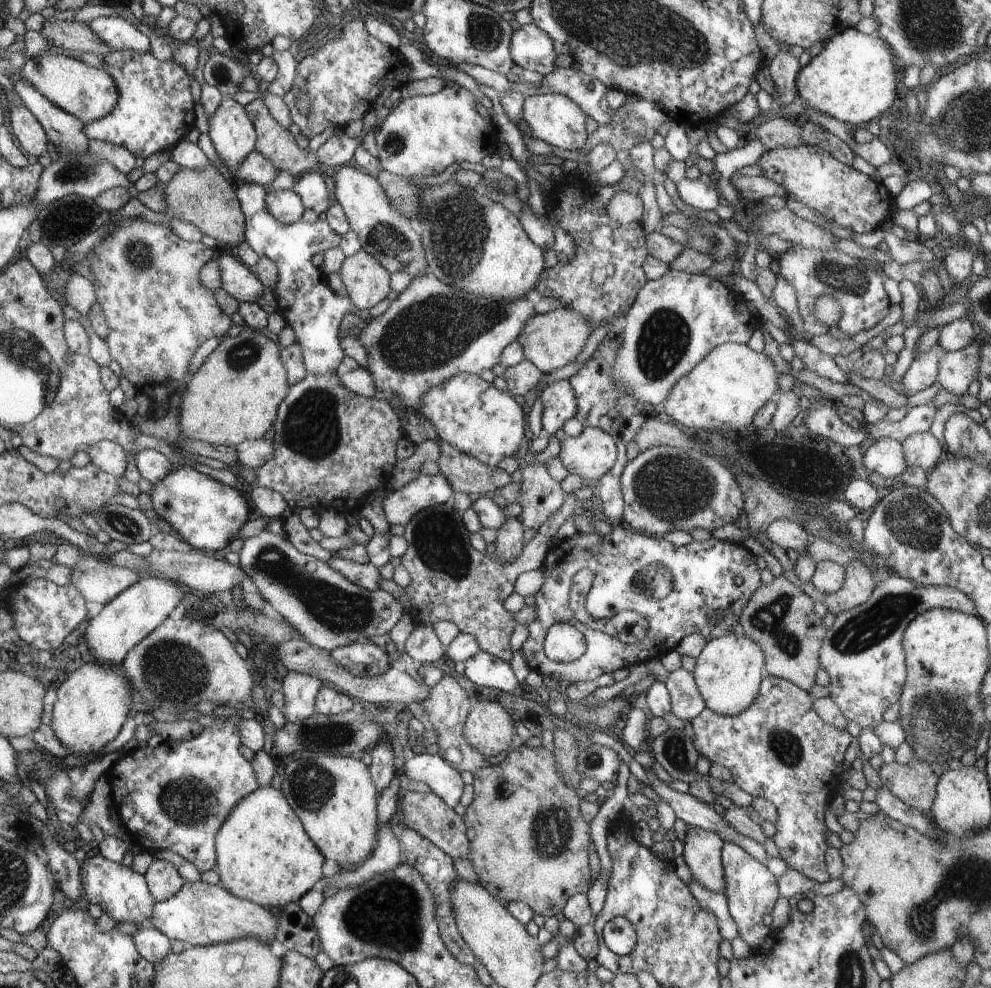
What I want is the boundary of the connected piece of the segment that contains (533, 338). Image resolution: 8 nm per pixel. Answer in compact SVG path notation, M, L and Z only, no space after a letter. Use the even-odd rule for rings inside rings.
M561 307L545 314L536 314L527 322L526 328L519 334L517 341L522 345L526 359L535 363L541 371L551 373L574 362L591 333L590 320L585 319L578 311Z

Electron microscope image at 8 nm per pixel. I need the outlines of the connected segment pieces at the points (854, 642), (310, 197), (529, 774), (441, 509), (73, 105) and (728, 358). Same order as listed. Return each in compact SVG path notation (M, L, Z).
M894 574L882 579L874 587L866 602L838 613L834 624L827 630L818 660L820 666L828 672L830 677L830 682L827 686L829 688L829 697L850 723L856 723L861 728L874 727L883 721L882 714L886 712L886 709L895 702L899 702L907 677L905 650L900 644L905 628L918 615L932 609L950 609L974 615L975 606L971 598L952 587L939 587L936 585L921 587L920 585L915 585L911 580Z
M304 173L295 179L291 188L301 198L304 208L310 208L318 215L330 208L328 186L324 176L319 173Z
M526 745L517 747L513 752L509 753L507 758L498 765L492 765L490 767L484 767L483 769L474 771L474 782L472 786L474 788L474 795L472 803L466 807L466 812L463 816L467 835L469 840L469 853L467 857L472 863L477 880L481 885L487 887L489 891L500 902L507 904L510 901L520 901L525 905L528 905L535 914L541 914L545 918L556 916L560 913L564 905L571 900L577 894L586 894L590 888L590 882L592 882L592 874L590 874L590 866L588 866L588 846L590 846L590 824L586 824L586 820L580 816L580 810L578 810L578 804L580 804L580 798L578 794L574 792L576 788L570 788L566 784L560 770L555 762L555 756L552 749L546 749L542 747L528 748Z
M452 502L436 505L424 509L414 515L408 524L405 524L404 538L407 549L401 556L401 564L405 566L411 576L410 584L405 588L411 607L418 612L416 620L420 625L433 627L439 620L448 620L458 626L460 633L470 633L476 637L482 651L510 663L510 634L514 632L516 624L512 614L508 612L502 602L506 596L512 594L516 576L526 570L538 570L543 565L550 547L548 546L548 522L545 522L537 531L518 558L510 562L502 562L495 555L478 552L470 542L470 532L463 522L462 514L456 510Z
M36 54L17 70L17 73L55 107L75 116L84 125L106 117L118 104L119 88L111 75L73 57L62 54Z
M724 343L709 352L683 379L680 379L663 402L660 410L674 420L688 427L706 428L706 430L739 430L753 423L756 413L772 398L778 398L779 372L774 362L764 353L754 351L748 345Z

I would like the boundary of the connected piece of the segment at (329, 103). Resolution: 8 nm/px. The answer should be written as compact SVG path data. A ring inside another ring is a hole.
M354 20L346 23L343 25L342 31L340 40L336 40L336 38L330 40L315 54L309 55L298 62L292 87L283 96L284 102L290 110L292 122L300 128L301 134L307 139L320 134L329 126L344 129L348 122L362 120L363 118L360 118L360 116L370 112L370 108L376 102L378 94L390 84L398 85L406 82L406 78L414 68L414 63L406 60L401 52L387 48L380 40L372 38L368 34L363 20ZM300 91L304 91L311 102L310 110L305 115L300 114L300 111L296 108L295 98Z

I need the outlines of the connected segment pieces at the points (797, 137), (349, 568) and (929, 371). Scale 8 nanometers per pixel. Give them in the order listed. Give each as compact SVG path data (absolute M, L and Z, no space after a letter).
M775 117L758 125L756 138L766 150L778 147L797 147L803 145L802 127L790 123L785 118Z
M333 554L325 562L332 570L339 572L355 585L373 591L380 589L378 580L383 576L383 571L372 563L360 564L350 559L342 559L338 554Z
M936 343L931 351L920 355L917 359L914 358L901 379L902 386L907 392L906 396L914 395L937 381L940 356L942 356L942 348Z

